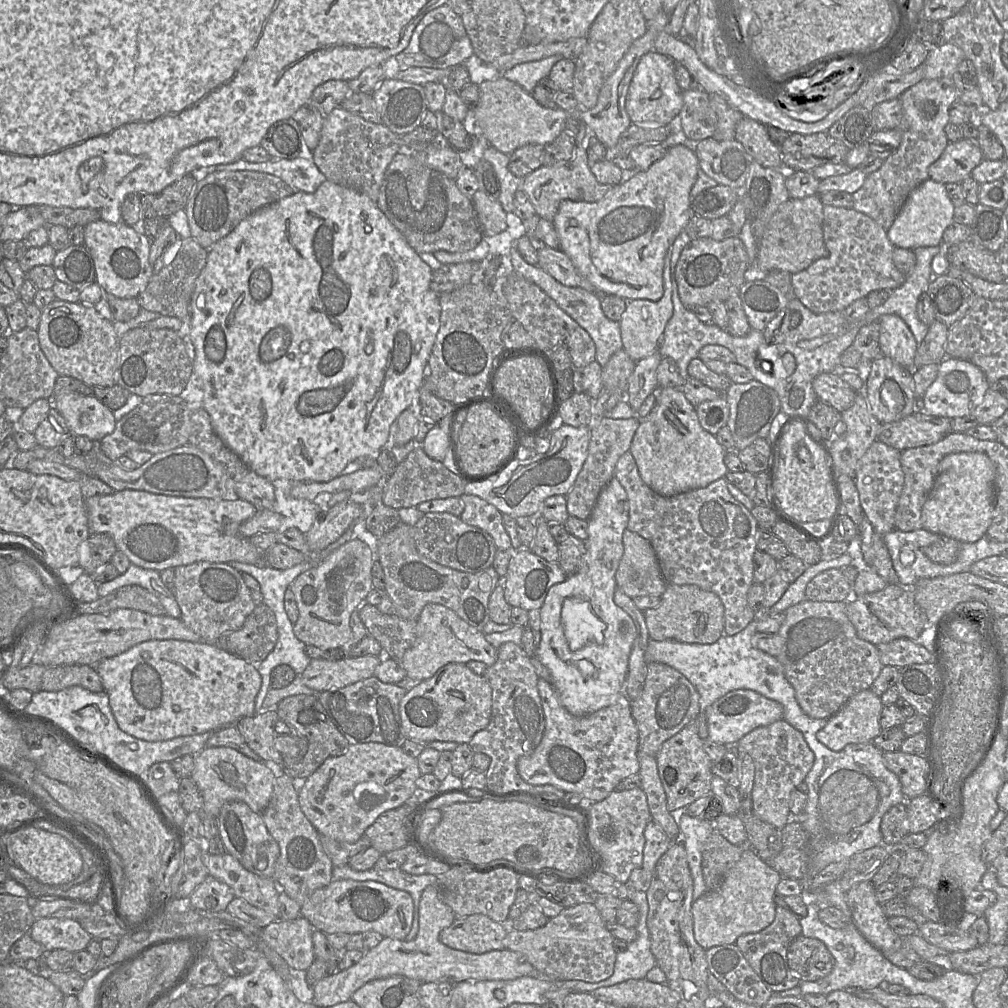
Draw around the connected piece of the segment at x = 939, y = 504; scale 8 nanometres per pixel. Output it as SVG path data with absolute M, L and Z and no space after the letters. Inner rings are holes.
M982 452L945 456L921 512L922 528L959 542L973 543L985 536L995 508L995 466Z

